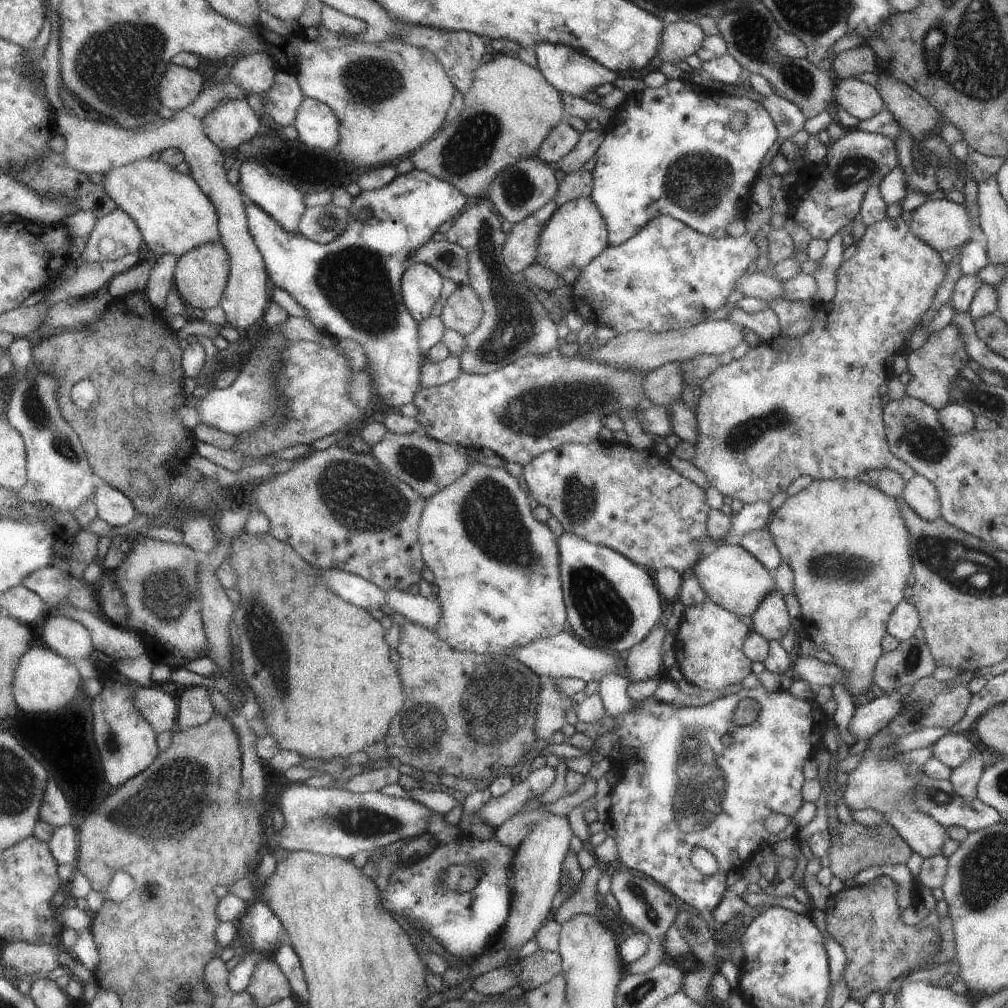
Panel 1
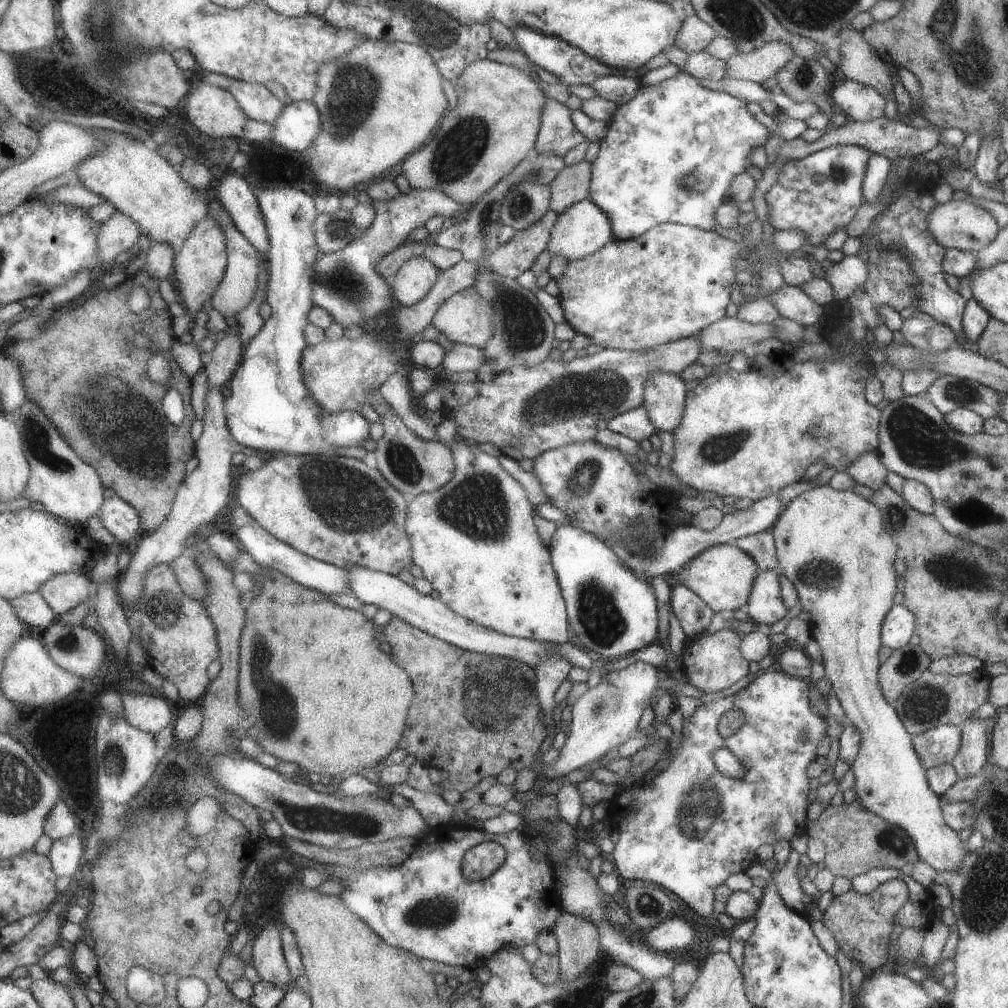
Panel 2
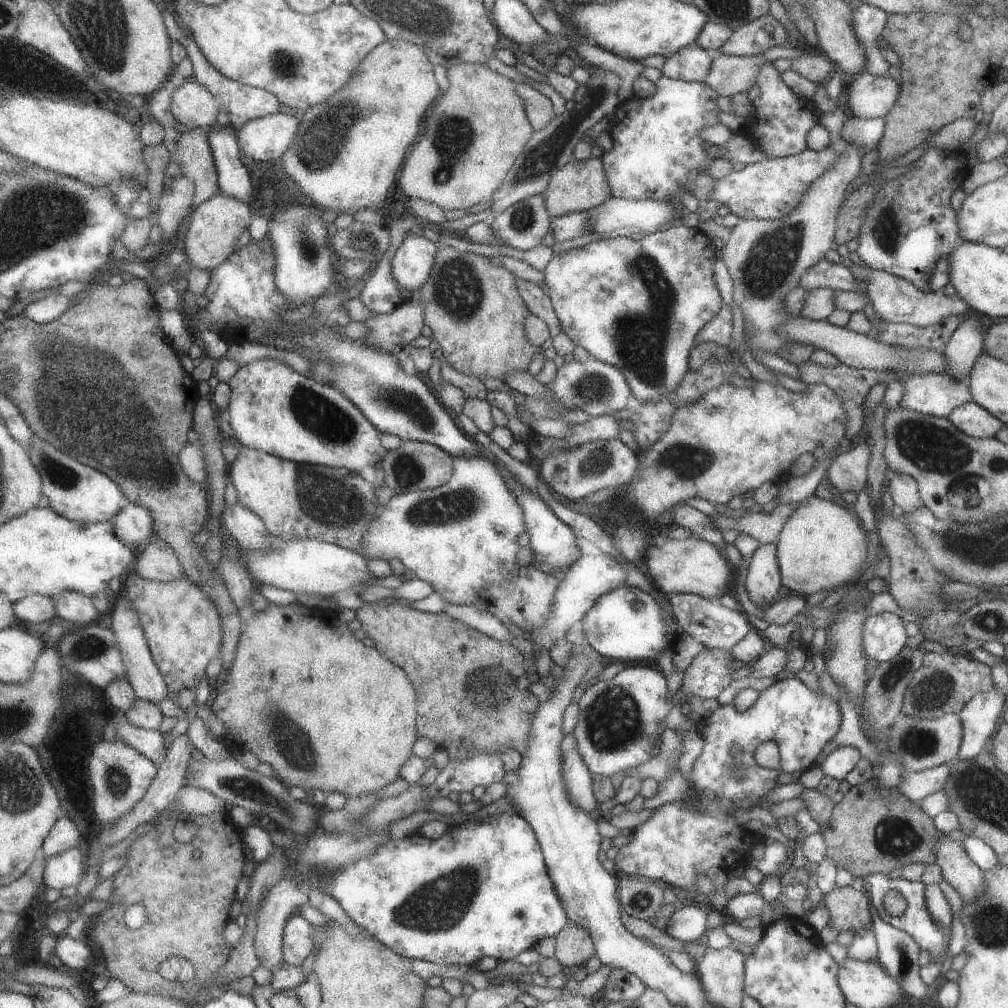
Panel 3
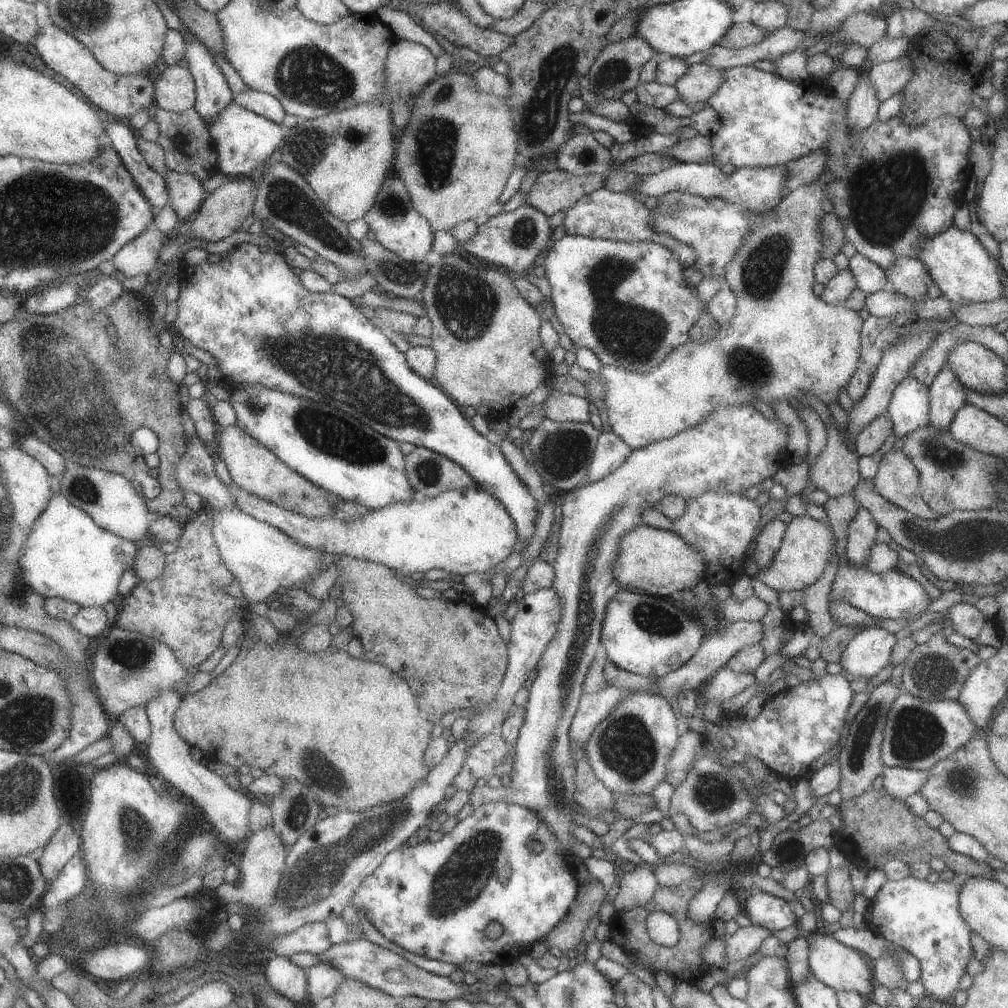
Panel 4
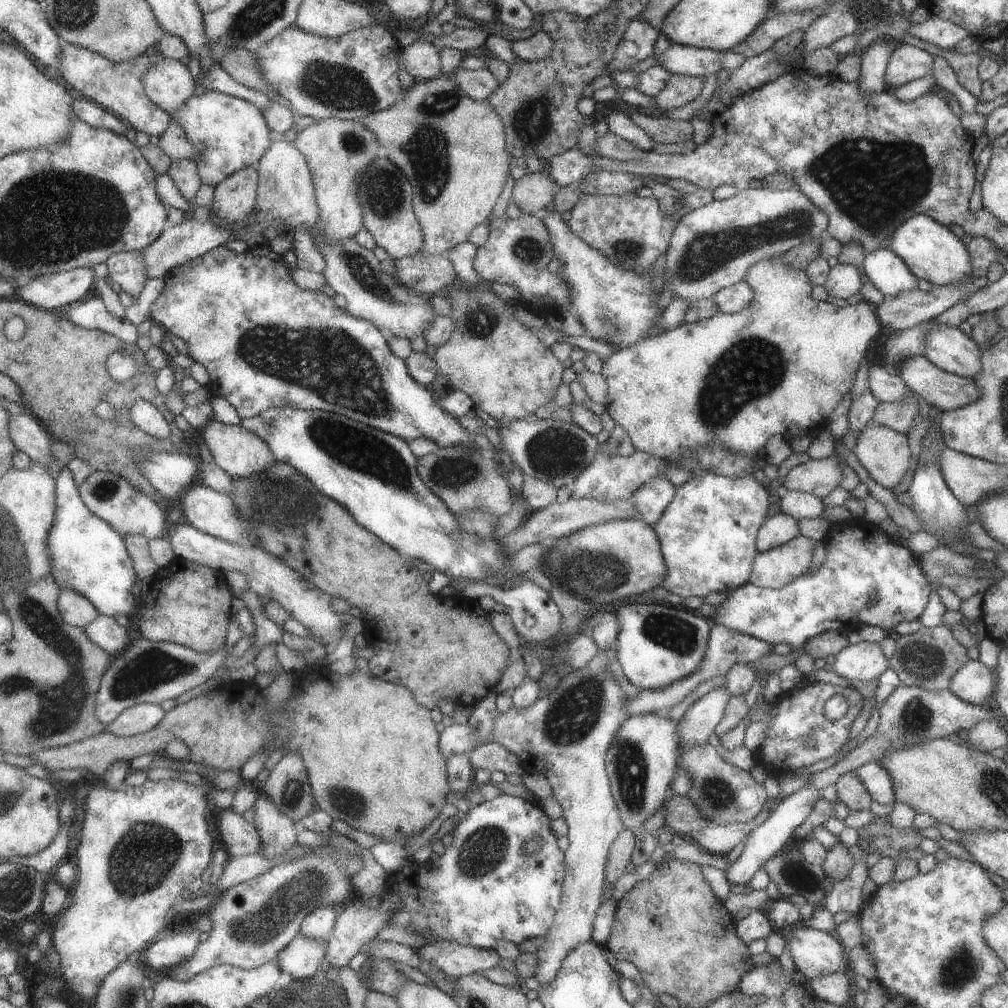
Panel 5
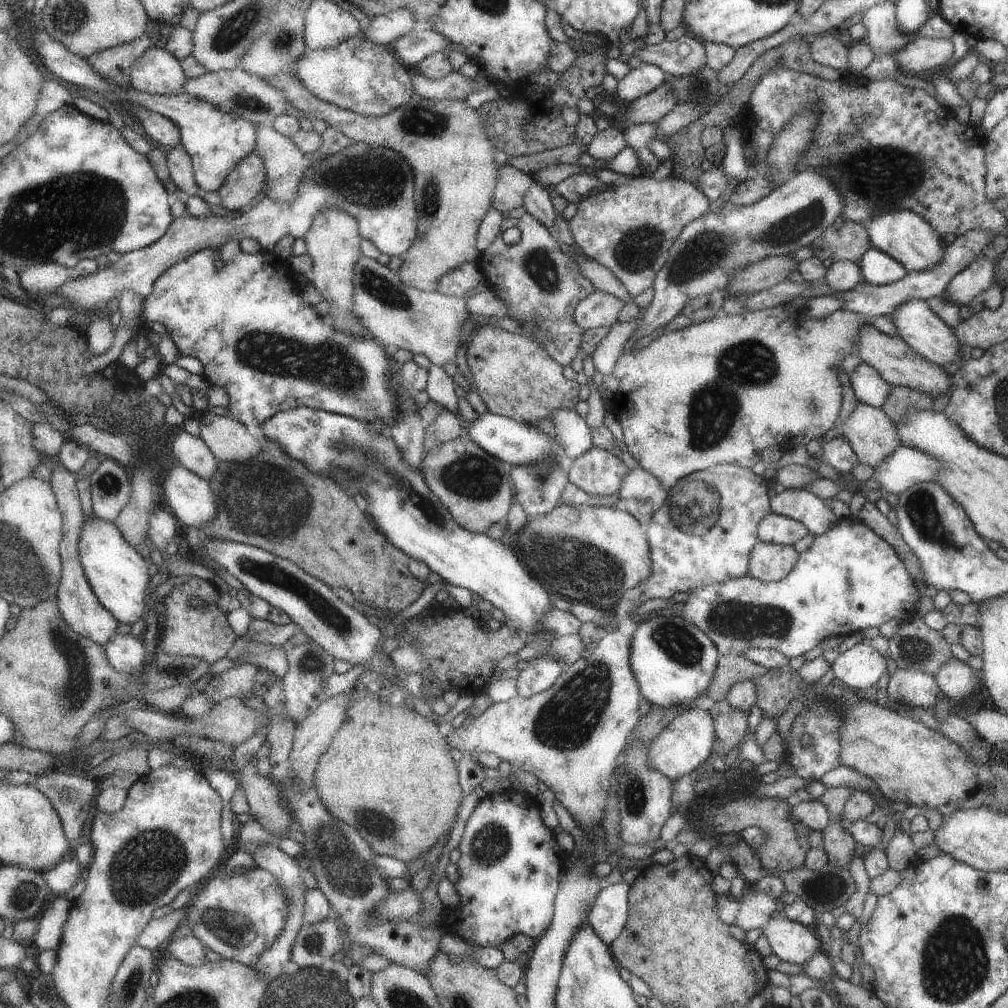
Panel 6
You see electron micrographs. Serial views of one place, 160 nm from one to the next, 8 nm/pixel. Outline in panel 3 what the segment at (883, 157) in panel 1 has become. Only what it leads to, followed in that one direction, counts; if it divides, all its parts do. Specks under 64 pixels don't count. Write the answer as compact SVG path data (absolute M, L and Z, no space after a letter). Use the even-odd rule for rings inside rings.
M832 147L819 152L805 149L795 155L767 158L759 162L748 163L741 171L731 172L717 179L713 185L709 200L717 201L729 208L729 212L741 219L774 220L787 216L803 196L803 190L811 186L825 170L829 170L835 160L837 151Z

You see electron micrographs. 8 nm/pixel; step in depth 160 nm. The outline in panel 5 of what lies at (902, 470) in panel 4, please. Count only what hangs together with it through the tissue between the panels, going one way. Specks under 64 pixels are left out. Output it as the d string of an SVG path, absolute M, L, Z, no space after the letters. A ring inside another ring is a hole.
M868 422L860 430L857 442L851 450L867 471L868 477L880 484L882 488L892 490L894 486L897 486L911 464L911 454L904 434L885 427L870 425Z

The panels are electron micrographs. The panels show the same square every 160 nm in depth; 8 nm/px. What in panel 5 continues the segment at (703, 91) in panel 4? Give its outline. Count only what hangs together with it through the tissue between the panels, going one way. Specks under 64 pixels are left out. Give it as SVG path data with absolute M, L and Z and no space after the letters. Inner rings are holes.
M675 73L652 99L662 113L668 112L691 102L699 94L702 84L701 77Z

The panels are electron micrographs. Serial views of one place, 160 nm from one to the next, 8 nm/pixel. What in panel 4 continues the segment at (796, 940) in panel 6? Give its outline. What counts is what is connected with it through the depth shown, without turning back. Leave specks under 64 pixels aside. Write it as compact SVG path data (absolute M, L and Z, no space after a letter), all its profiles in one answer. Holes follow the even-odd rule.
M820 929L816 934L816 940L812 943L812 947L808 948L807 966L809 972L818 981L834 991L851 991L867 1001L871 998L869 992L871 992L874 984L871 962L856 950L831 940L831 937L822 934Z

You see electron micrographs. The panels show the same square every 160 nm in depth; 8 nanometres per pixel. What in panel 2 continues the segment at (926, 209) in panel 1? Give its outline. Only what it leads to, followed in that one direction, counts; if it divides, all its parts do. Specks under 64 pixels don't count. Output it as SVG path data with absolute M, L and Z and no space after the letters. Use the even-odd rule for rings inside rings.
M949 199L943 204L936 204L934 210L927 213L926 227L935 242L938 242L945 250L959 249L974 254L988 242L991 242L1000 229L985 210L967 199Z

